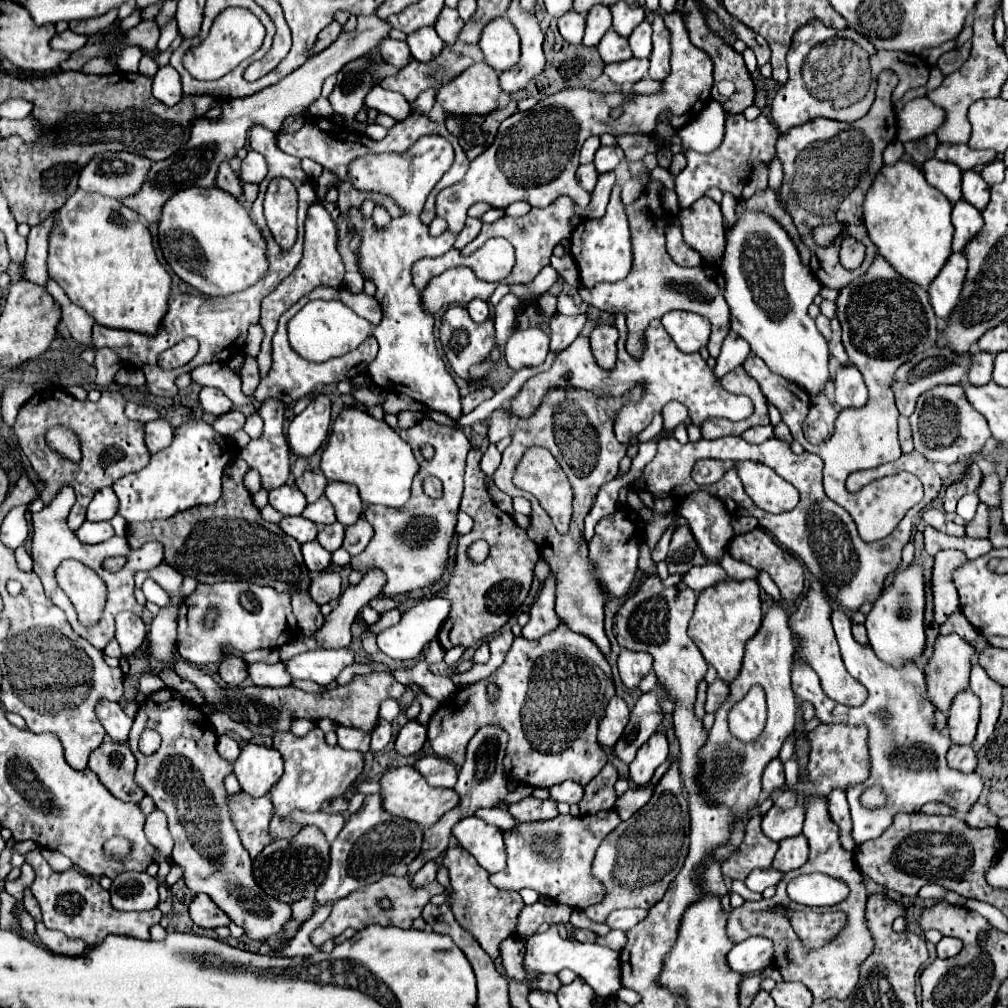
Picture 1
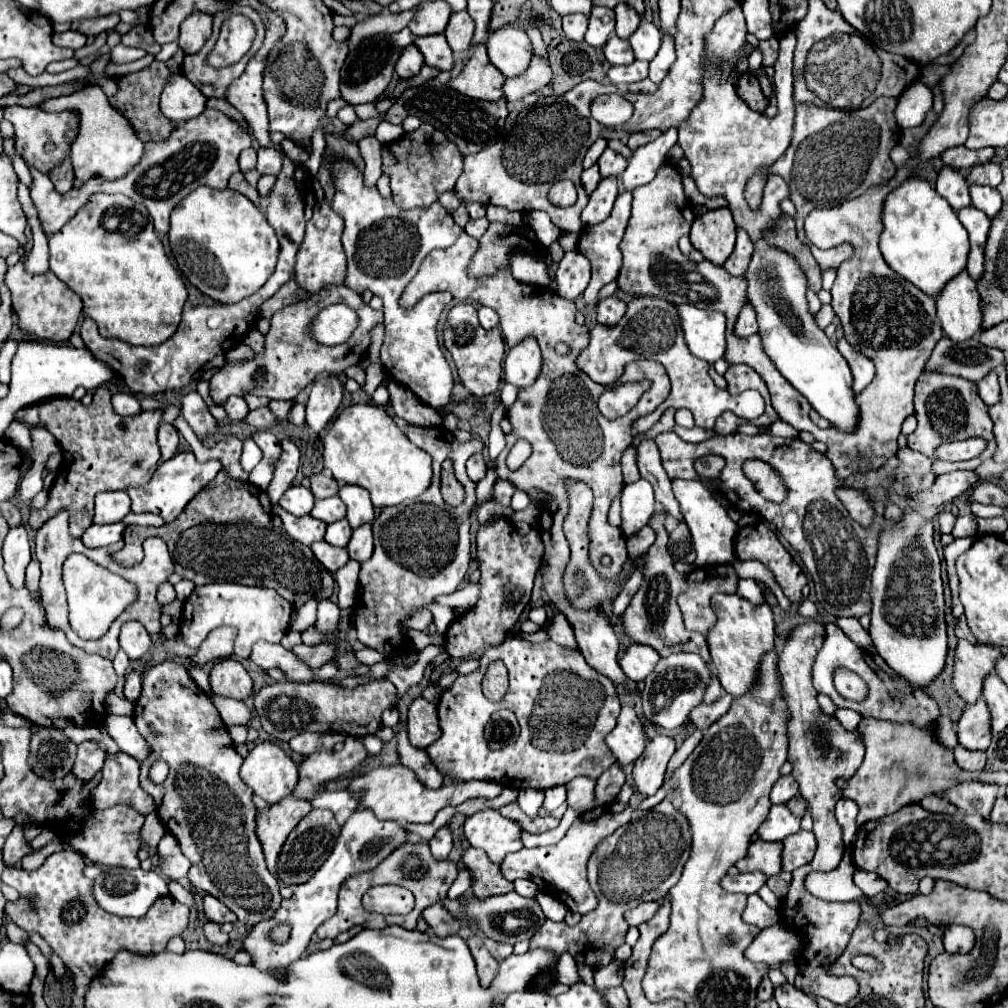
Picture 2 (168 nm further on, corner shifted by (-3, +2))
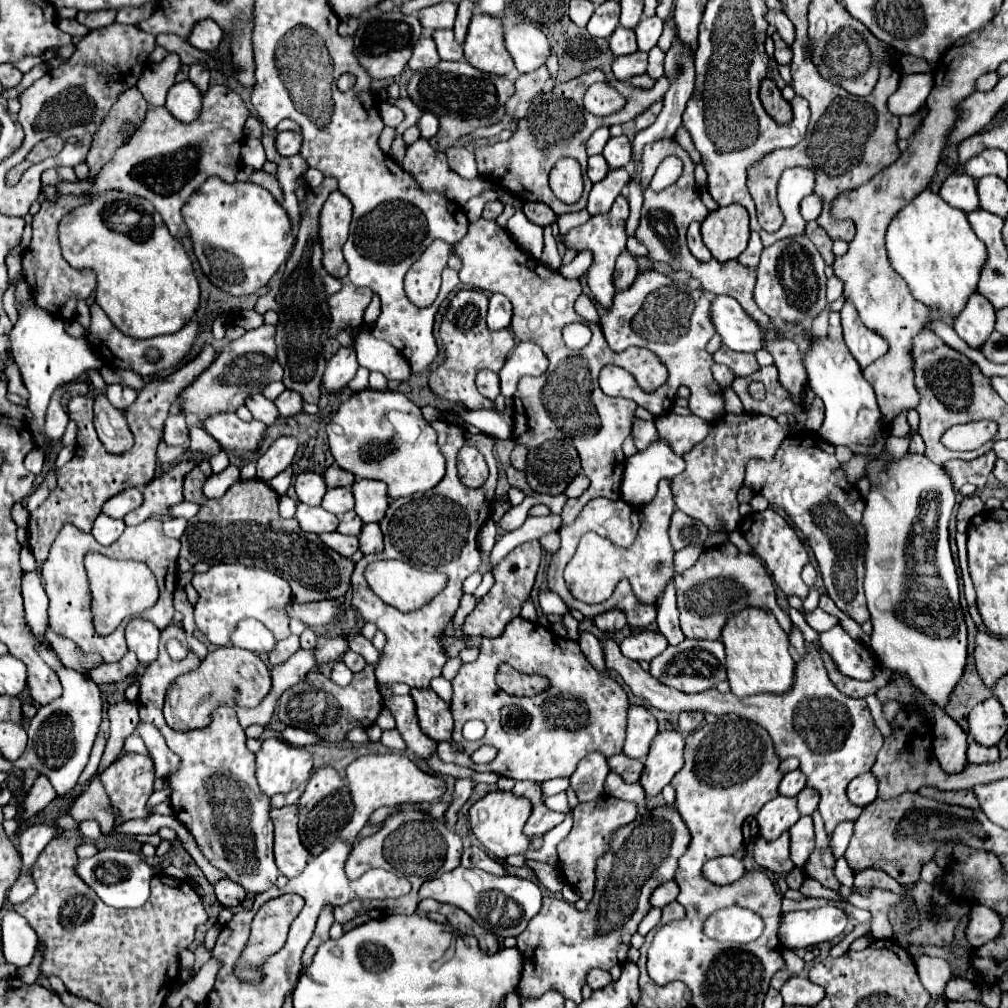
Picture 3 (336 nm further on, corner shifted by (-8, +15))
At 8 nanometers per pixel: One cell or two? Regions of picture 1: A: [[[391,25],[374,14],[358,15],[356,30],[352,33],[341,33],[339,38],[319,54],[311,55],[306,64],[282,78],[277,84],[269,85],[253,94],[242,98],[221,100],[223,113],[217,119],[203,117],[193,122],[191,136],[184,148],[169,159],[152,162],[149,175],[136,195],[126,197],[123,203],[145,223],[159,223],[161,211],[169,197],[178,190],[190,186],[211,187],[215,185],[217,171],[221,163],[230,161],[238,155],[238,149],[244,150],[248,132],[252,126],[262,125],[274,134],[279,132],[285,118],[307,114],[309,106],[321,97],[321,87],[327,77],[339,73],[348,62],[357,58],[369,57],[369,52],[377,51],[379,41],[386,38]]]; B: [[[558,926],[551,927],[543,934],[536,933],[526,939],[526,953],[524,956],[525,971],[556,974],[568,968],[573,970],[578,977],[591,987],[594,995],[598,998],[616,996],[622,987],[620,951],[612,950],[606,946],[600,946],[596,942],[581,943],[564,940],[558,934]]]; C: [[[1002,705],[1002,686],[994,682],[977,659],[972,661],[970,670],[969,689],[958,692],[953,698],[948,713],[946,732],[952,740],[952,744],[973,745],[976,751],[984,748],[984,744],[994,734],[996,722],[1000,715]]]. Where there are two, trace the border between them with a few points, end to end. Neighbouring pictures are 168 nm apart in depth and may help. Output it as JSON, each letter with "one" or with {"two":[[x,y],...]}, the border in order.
{"A":"one","B":"one","C":{"two":[[969,688],[979,701],[979,718],[972,744]]}}

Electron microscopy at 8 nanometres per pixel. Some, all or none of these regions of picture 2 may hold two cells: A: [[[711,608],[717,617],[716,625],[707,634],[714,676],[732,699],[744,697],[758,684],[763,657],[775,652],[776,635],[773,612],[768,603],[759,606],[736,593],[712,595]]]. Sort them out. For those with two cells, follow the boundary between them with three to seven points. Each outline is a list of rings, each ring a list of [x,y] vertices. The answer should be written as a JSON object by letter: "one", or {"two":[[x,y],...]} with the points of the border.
{"A":"one"}

